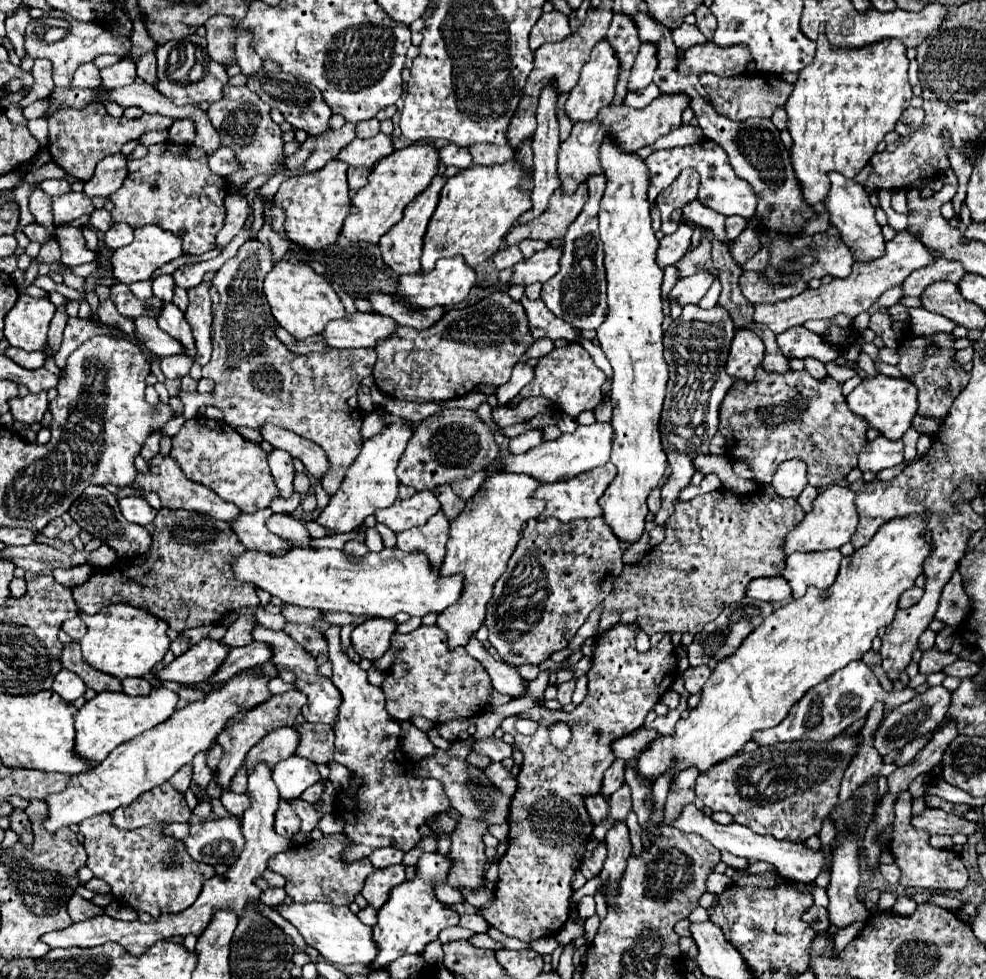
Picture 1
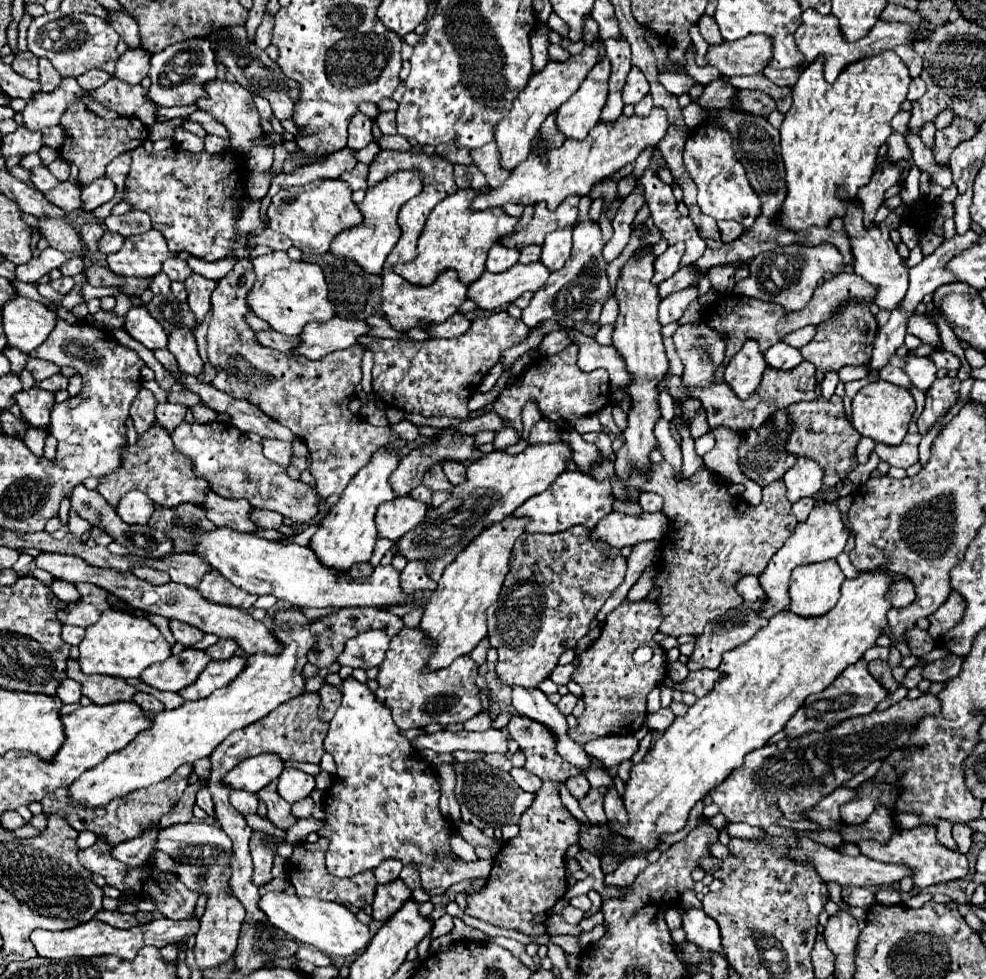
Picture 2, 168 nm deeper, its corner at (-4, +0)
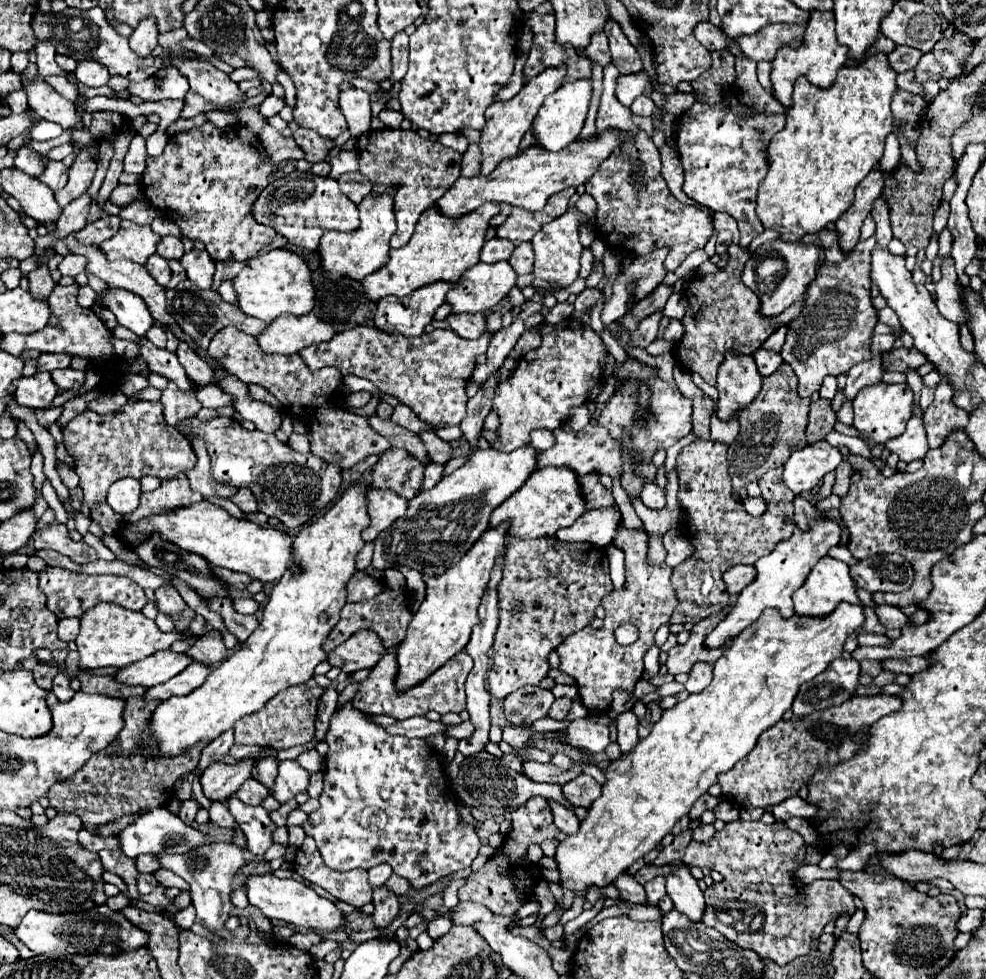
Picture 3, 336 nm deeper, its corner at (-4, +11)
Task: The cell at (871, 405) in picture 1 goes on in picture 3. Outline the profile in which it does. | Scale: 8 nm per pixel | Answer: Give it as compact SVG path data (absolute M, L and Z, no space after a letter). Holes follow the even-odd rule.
M884 384L868 386L868 390L860 390L860 394L852 402L854 410L854 428L858 432L868 434L872 444L886 444L892 438L898 438L904 432L908 418L912 416L912 390L908 384Z

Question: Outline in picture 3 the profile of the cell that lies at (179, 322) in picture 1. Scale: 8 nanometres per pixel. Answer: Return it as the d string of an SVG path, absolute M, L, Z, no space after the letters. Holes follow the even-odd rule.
M186 342L178 344L178 360L188 374L188 380L196 388L214 382L214 374L212 374L212 370L208 370L208 364L204 360L200 360L200 356L192 354L192 348Z

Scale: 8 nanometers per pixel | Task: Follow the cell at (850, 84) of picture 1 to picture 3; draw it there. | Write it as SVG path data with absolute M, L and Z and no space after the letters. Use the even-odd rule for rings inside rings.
M874 54L872 58L864 60L862 66L848 66L848 68L840 68L838 70L838 76L836 76L836 82L828 88L828 90L820 90L816 86L812 86L806 78L798 78L796 86L794 86L794 106L786 112L788 116L788 122L786 122L786 128L780 130L778 134L774 134L774 138L770 140L768 144L768 174L766 178L760 182L760 188L758 188L758 198L756 198L756 214L762 222L764 228L770 228L770 230L776 230L780 234L780 240L784 242L800 242L800 238L804 234L818 234L820 230L826 228L826 224L830 222L836 222L840 218L840 214L844 214L844 210L848 210L848 206L852 204L852 198L854 198L854 188L860 184L860 180L864 180L868 176L868 172L872 172L876 168L876 164L880 162L882 158L882 152L884 152L884 140L886 136L892 132L892 112L890 112L890 102L892 102L892 96L896 92L896 72L888 66L888 60L886 60L886 54Z

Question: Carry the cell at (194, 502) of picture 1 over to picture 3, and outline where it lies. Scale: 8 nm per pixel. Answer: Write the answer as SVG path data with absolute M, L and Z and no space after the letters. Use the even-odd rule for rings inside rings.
M128 400L114 414L84 412L70 420L64 428L64 446L74 458L80 486L84 486L84 504L90 508L94 502L104 502L112 482L120 478L142 478L152 474L160 480L174 478L196 464L196 454L188 440L164 422L160 402Z

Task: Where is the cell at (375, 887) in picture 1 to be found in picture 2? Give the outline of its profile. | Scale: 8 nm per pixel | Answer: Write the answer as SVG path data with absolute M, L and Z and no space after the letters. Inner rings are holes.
M402 879L384 883L376 887L376 895L374 895L374 903L372 903L372 917L376 921L386 921L392 913L396 913L400 909L400 905L412 895L412 891L404 885Z

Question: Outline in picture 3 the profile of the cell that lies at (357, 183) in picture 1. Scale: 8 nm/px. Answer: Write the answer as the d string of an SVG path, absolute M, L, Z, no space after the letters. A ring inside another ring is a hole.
M350 150L338 152L336 156L330 158L330 168L332 168L332 170L330 170L330 176L332 176L332 178L338 178L340 174L358 170L358 158L356 158L356 152L350 152Z

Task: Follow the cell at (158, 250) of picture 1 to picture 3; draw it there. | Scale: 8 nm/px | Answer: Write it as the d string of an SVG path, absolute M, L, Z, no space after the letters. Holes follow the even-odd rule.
M130 220L120 222L120 230L100 244L100 250L108 260L132 260L144 264L148 256L156 252L160 236L152 232L150 226L138 226Z

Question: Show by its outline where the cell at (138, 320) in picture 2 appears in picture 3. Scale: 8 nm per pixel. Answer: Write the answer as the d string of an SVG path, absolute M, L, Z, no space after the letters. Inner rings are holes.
M108 288L104 294L100 294L100 304L112 310L118 324L132 330L136 336L144 336L154 324L148 308L144 306L144 300L128 290Z

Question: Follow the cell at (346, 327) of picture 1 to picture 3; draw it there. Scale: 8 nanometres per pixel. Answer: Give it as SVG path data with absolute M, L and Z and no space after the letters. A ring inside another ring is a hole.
M312 312L304 316L282 314L264 332L256 336L256 342L266 354L298 354L304 346L326 342L334 336L330 322L318 320Z

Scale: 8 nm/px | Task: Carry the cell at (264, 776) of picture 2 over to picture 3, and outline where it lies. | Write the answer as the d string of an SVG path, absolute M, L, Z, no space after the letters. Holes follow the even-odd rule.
M252 758L238 762L234 766L220 764L220 762L210 764L200 776L204 796L208 800L216 800L216 802L228 800L240 788L240 784L250 778L252 766L254 766Z

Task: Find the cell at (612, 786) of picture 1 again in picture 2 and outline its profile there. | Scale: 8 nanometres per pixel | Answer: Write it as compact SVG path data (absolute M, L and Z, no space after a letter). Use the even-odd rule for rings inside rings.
M598 787L598 789L590 789L588 797L584 797L584 801L580 801L580 807L588 815L590 823L604 823L606 821L606 815L602 809L604 795L606 795L606 789Z

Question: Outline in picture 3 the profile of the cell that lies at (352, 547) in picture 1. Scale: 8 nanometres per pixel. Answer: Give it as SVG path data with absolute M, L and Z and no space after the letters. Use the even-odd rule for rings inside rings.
M356 572L348 582L348 602L370 600L380 594L380 590L384 590L384 584L380 580L368 576L366 572Z

